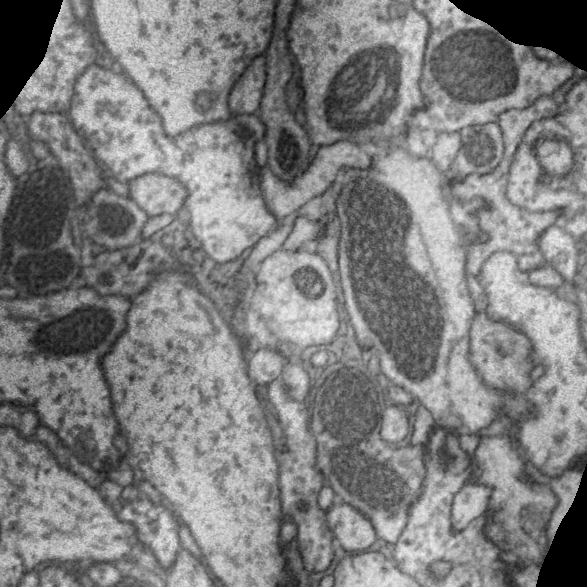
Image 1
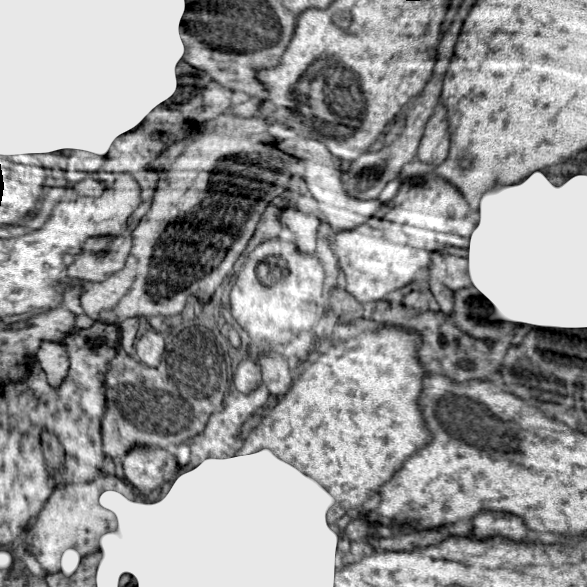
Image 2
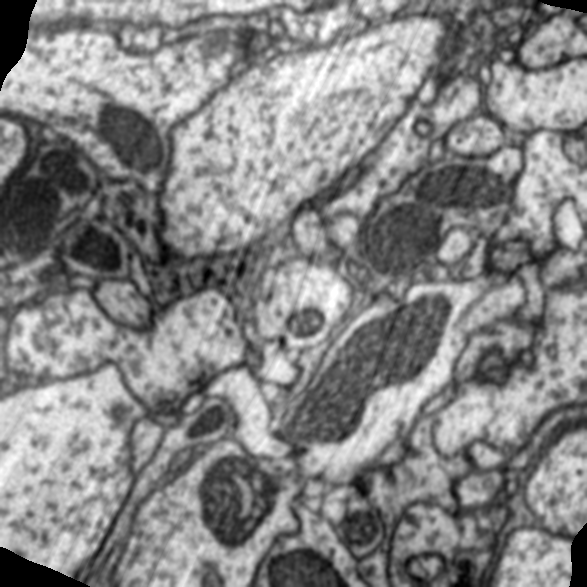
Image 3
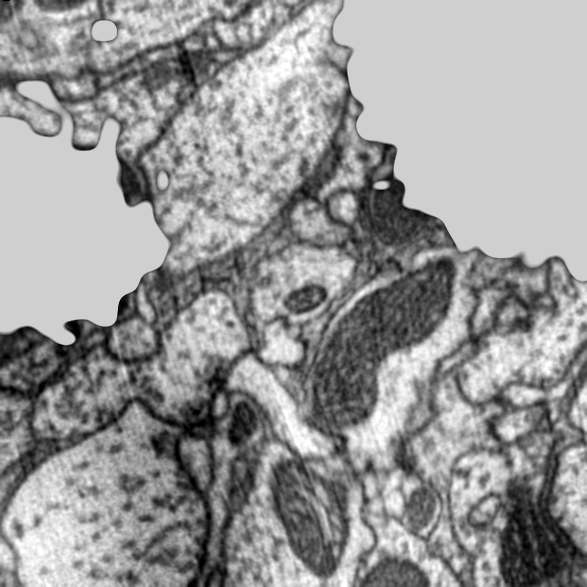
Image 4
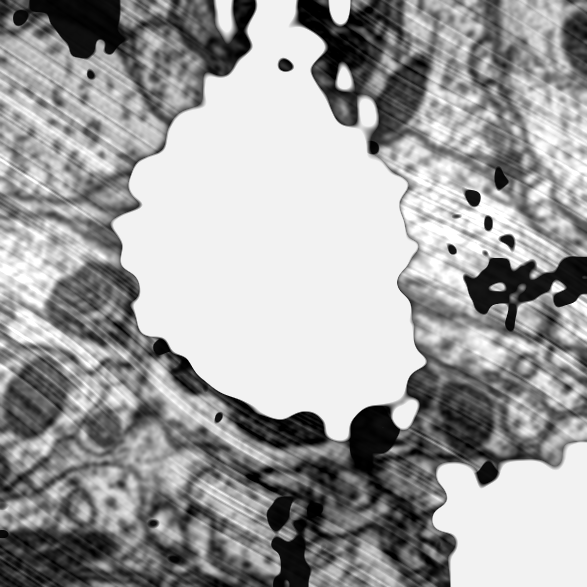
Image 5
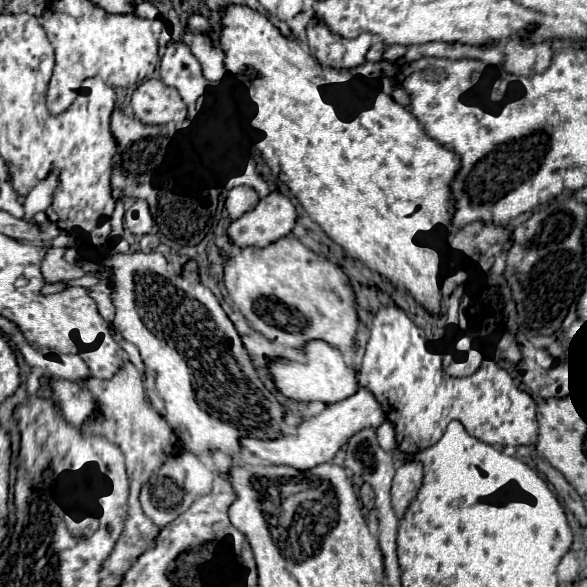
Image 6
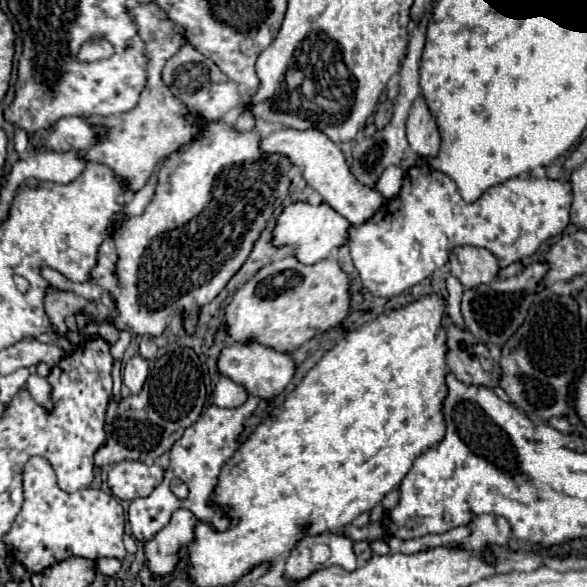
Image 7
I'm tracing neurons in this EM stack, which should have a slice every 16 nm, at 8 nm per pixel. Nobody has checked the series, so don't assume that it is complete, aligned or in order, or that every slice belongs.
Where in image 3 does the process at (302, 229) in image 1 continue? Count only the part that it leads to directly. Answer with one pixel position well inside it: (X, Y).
(275, 368)

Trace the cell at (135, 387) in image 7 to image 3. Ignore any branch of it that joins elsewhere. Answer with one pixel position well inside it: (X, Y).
(455, 246)

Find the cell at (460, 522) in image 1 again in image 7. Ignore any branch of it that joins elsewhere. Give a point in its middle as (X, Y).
(39, 387)

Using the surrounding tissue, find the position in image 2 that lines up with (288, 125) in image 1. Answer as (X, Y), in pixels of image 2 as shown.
(382, 157)

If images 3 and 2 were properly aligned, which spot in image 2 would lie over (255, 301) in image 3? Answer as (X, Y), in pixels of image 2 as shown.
(322, 295)

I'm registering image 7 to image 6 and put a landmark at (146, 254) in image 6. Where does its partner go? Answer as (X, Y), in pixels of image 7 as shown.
(146, 334)

